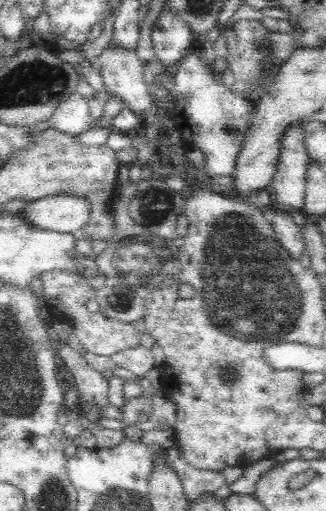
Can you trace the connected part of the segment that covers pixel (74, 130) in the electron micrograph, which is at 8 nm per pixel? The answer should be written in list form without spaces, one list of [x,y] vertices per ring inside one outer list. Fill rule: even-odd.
[[[76,89],[73,90],[53,112],[48,124],[51,128],[70,136],[89,131],[93,127],[93,116],[87,98],[79,94]]]

